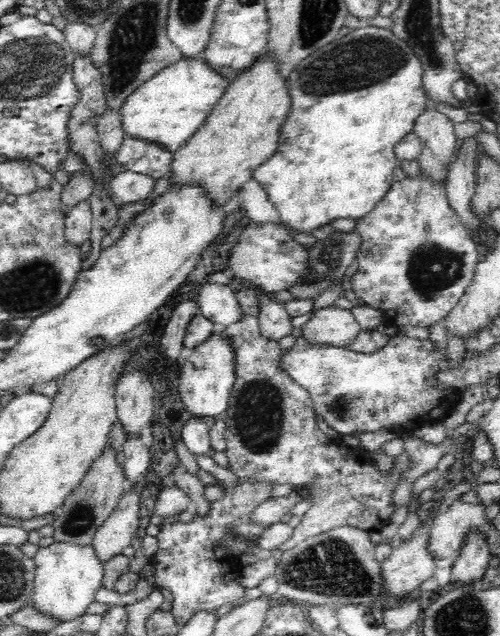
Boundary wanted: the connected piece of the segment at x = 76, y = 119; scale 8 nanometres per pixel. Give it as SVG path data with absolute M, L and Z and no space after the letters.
M90 51L83 53L83 55L76 54L73 62L74 83L77 85L81 99L71 111L71 119L67 123L69 137L71 138L71 154L77 154L87 162L87 166L89 166L89 170L93 174L93 179L96 181L96 177L101 172L104 172L102 147L96 127L103 113L107 111L105 87L101 70L91 60Z

